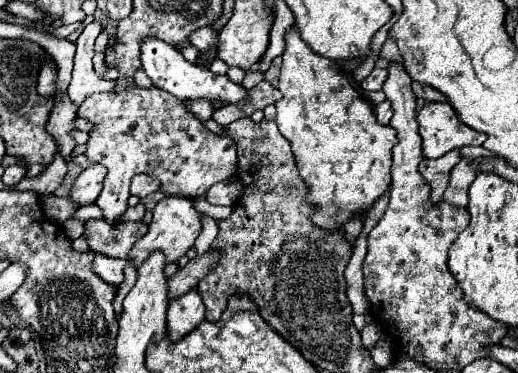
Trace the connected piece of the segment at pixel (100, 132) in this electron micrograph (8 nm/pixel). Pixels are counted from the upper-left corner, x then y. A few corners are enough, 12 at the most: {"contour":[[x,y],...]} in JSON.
{"contour":[[117,79],[89,95],[85,157],[107,167],[95,203],[113,227],[129,181],[203,197],[237,173],[231,137],[183,101]]}

